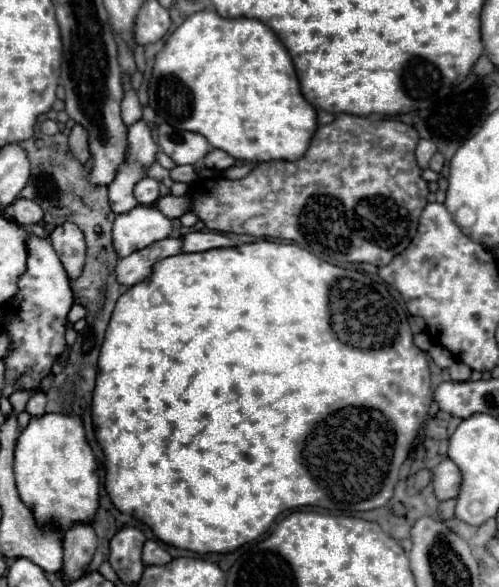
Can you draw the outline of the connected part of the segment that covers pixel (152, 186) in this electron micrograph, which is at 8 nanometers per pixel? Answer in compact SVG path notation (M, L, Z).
M144 176L136 186L134 186L134 196L140 204L154 204L158 198L160 198L160 192L158 192L158 180L154 178L148 178Z

